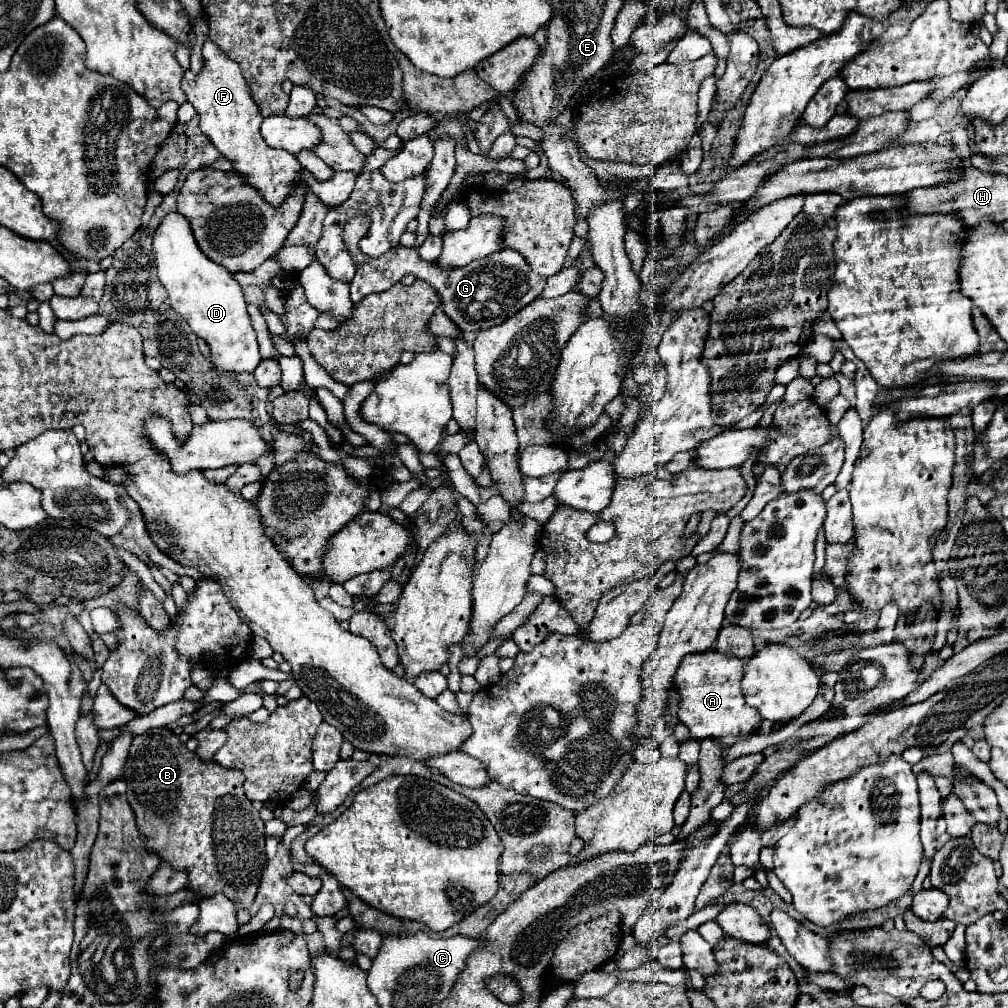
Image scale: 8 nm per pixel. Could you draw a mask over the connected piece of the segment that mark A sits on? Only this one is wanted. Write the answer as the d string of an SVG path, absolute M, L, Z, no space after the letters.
M714 650L704 654L688 654L680 664L674 680L682 696L678 716L696 742L714 740L722 742L722 748L728 748L760 730L760 714L750 708L744 702L744 694L740 694L740 678L744 676L744 664L746 662L740 658L724 656Z

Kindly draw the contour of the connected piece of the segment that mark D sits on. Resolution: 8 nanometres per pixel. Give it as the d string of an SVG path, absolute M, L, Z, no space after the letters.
M172 212L156 228L154 254L158 278L170 294L172 308L190 324L194 334L210 346L210 362L218 374L226 372L254 372L262 356L258 352L256 332L246 310L246 300L240 284L232 278L224 266L208 260L200 254L200 248L192 236L190 224L184 222L182 214Z

